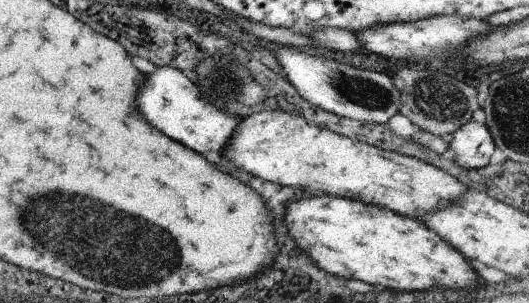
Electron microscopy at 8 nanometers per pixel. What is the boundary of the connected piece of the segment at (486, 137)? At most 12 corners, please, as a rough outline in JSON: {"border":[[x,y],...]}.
{"border":[[472,119],[460,127],[450,147],[457,165],[489,164],[495,145],[485,124]]}

